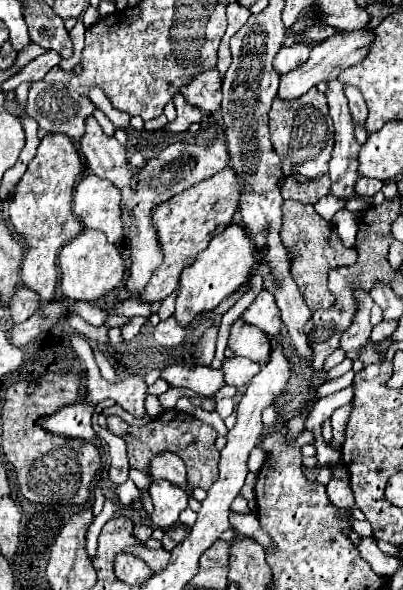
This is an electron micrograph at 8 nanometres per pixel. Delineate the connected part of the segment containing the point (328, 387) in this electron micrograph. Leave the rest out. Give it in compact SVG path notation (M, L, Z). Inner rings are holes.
M347 371L345 375L337 377L337 379L331 379L331 381L325 381L319 391L317 391L317 397L325 397L329 393L335 393L335 391L341 391L345 387L349 387L353 383L353 377L355 377L355 371Z

